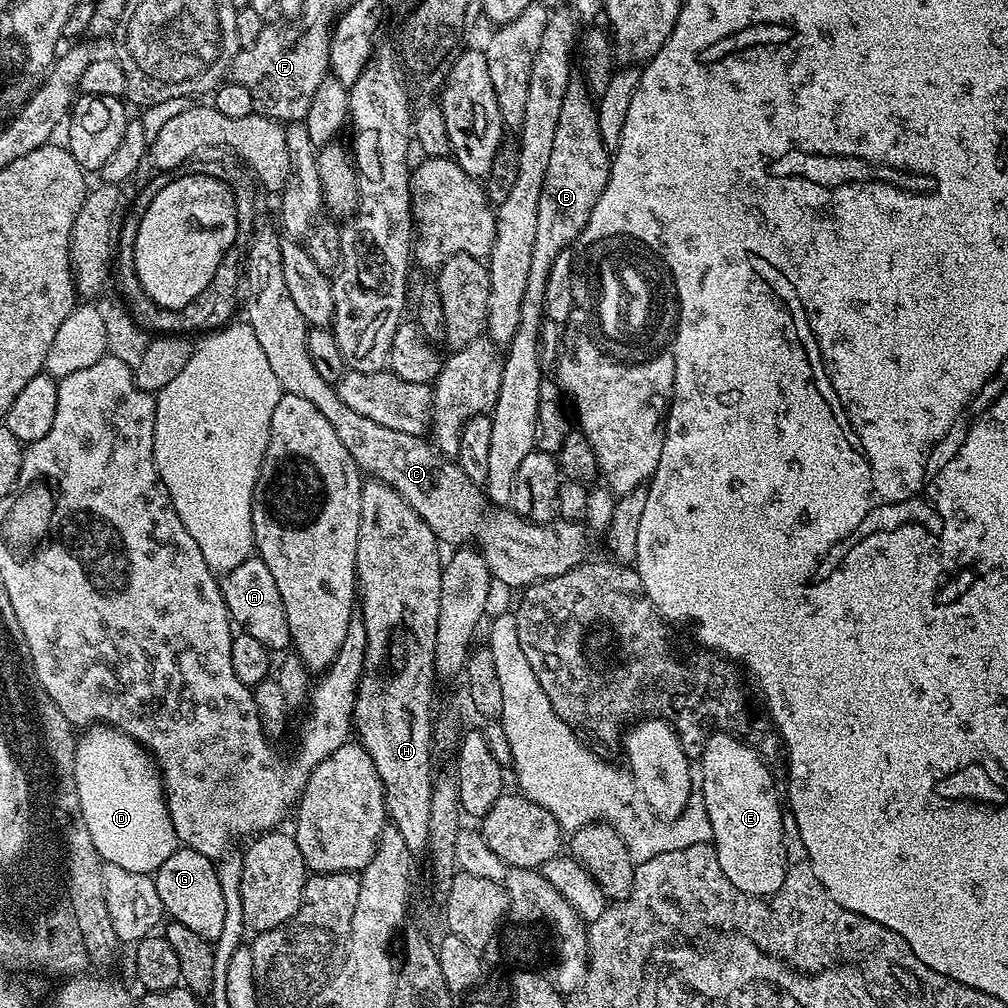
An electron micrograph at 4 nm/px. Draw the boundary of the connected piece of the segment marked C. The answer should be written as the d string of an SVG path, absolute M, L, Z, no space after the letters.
M257 227L252 234L252 243L246 249L246 282L248 278L248 316L246 322L254 330L254 338L258 338L258 346L262 346L262 354L266 354L266 362L270 362L270 370L274 370L274 378L278 378L281 389L287 395L306 398L334 426L334 434L338 434L342 446L350 450L354 462L361 473L371 479L391 486L399 496L409 504L430 526L436 539L445 545L475 545L481 558L486 562L493 581L505 584L508 588L523 590L539 580L549 580L558 574L566 574L571 568L585 563L584 547L588 540L584 537L584 524L575 520L552 519L548 523L536 523L524 519L511 507L493 504L486 499L486 493L479 483L476 484L449 457L441 454L424 436L402 434L402 430L390 430L390 426L382 426L374 422L374 418L366 418L355 410L350 410L342 402L337 389L326 382L326 378L318 378L318 370L314 370L314 362L310 362L308 353L308 329L310 325L302 318L298 306L294 306L294 298L290 298L290 290L286 290L286 278L282 274L281 233L275 227Z

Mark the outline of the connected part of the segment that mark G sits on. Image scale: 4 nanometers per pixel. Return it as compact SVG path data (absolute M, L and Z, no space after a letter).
M183 846L177 847L166 862L154 874L158 897L164 904L164 911L177 924L190 926L194 934L206 938L210 942L216 941L222 932L225 921L225 903L222 889L218 884L217 865L213 857L203 856L194 850Z

